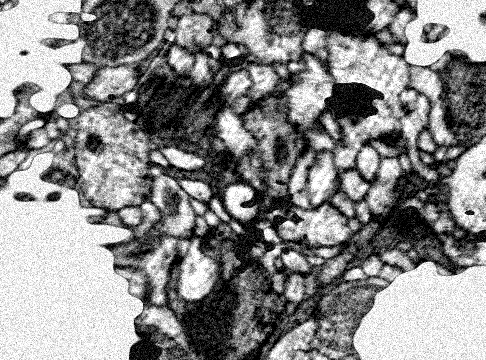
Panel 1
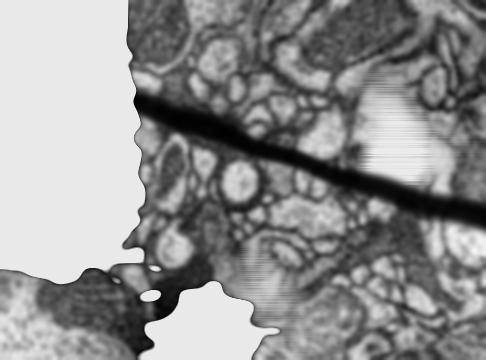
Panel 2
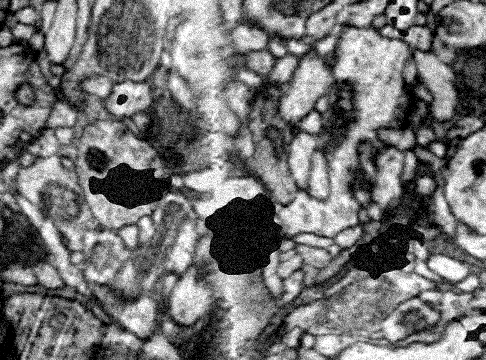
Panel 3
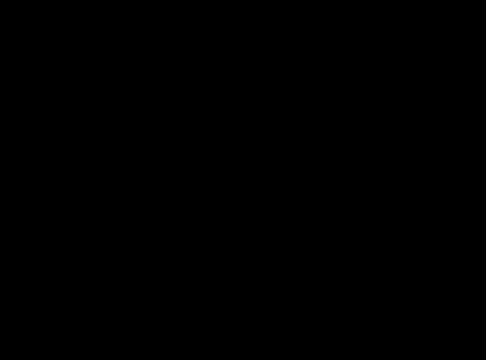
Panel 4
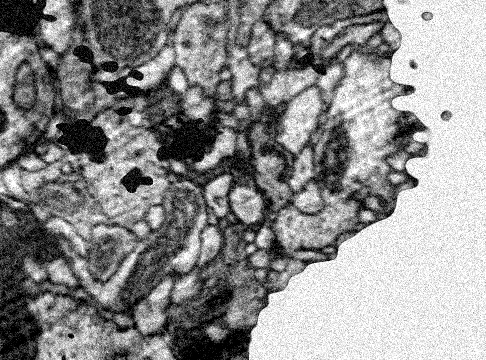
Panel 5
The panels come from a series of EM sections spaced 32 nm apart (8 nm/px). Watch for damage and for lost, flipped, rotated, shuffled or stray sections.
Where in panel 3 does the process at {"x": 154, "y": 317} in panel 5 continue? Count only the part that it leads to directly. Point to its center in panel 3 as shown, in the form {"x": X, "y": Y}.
{"x": 144, "y": 319}

